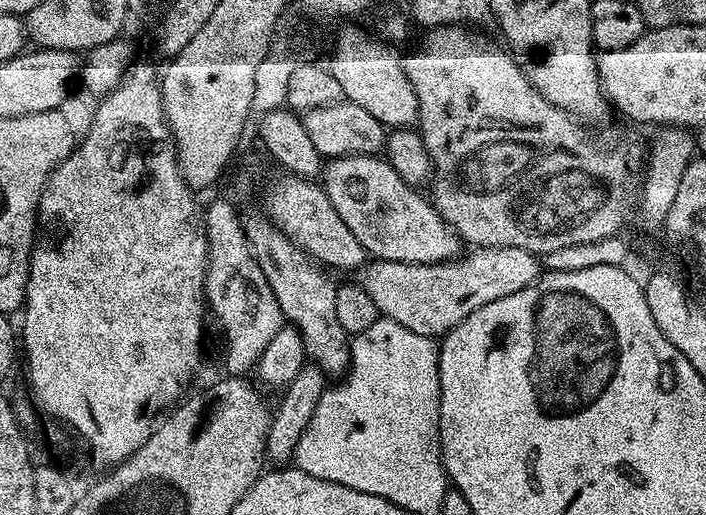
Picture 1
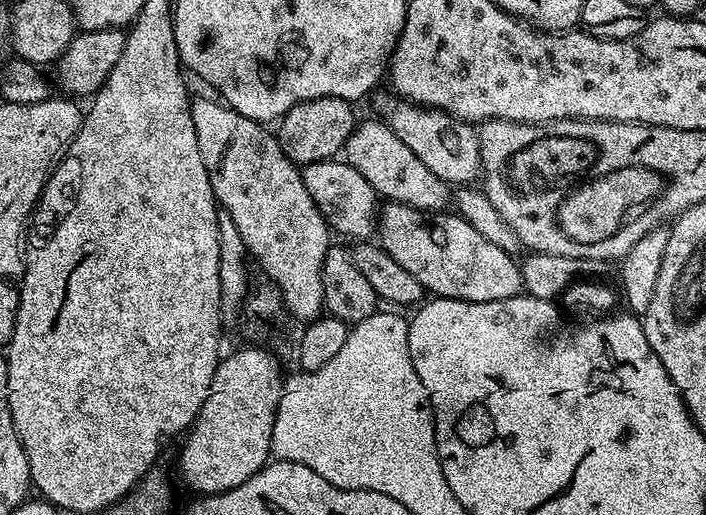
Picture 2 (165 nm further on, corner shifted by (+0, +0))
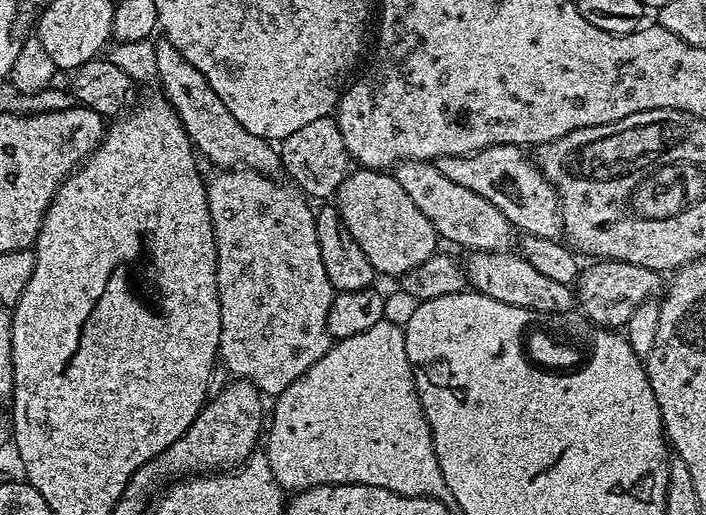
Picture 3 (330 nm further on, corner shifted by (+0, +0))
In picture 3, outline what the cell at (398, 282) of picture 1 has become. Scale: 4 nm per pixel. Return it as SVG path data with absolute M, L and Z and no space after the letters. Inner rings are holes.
M597 259L589 268L585 267L579 275L579 279L574 284L575 299L580 304L584 303L583 311L587 313L592 320L599 322L601 325L607 326L612 330L620 330L630 322L630 314L634 314L634 310L638 310L638 306L642 306L642 302L659 297L662 292L662 284L660 288L661 273L656 272L653 268L646 266L638 266L630 262L622 262L621 260L605 260Z

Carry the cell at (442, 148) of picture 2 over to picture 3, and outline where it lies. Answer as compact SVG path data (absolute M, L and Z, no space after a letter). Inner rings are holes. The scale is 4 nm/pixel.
M495 144L471 156L443 156L434 163L438 170L442 170L442 174L446 174L446 178L458 182L458 186L466 186L466 190L474 190L474 194L482 194L486 202L491 202L495 208L502 210L513 229L520 231L521 228L521 233L555 240L562 232L560 200L556 196L556 187L546 179L535 159L524 152L527 151L515 144Z

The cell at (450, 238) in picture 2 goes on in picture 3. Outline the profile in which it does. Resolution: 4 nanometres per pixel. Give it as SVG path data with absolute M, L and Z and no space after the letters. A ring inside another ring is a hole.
M473 252L466 260L466 278L469 285L478 292L506 302L516 308L530 309L532 312L569 312L575 304L575 293L570 286L560 284L538 272L525 258L514 256L512 252Z

